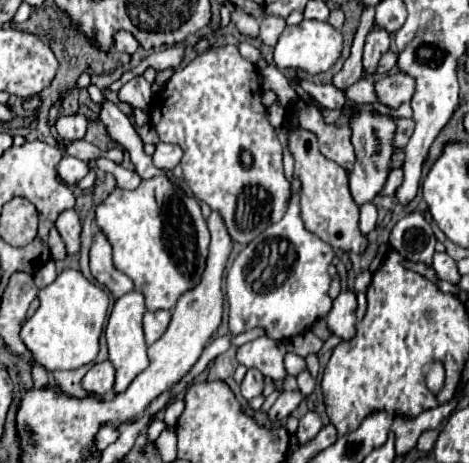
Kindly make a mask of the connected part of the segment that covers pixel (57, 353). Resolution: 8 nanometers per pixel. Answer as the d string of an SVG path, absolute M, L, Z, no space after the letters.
M65 269L57 279L39 291L39 309L21 329L21 339L33 357L49 371L77 369L95 361L99 353L99 337L107 319L109 297L107 293L87 281L81 271Z

